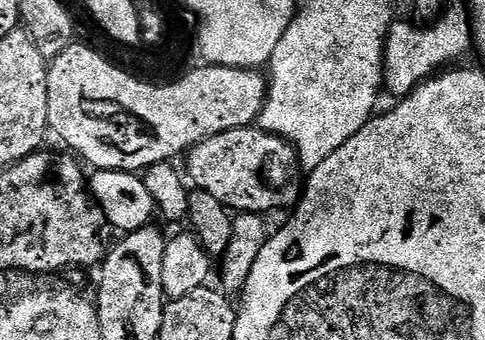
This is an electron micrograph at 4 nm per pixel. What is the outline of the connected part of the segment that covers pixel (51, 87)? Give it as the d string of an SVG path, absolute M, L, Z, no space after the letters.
M80 41L55 59L48 69L48 125L53 136L65 143L89 168L96 171L130 171L144 173L156 163L183 156L196 143L214 137L226 130L250 127L257 122L268 95L268 82L259 70L246 68L197 66L175 81L147 83L135 79L131 70L123 71L112 59L105 57L95 46L83 47Z

